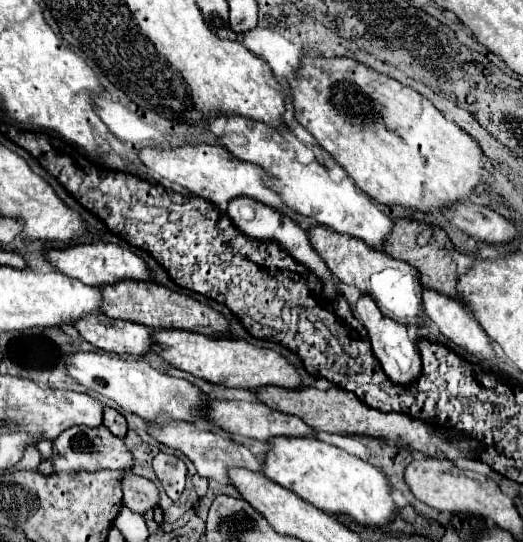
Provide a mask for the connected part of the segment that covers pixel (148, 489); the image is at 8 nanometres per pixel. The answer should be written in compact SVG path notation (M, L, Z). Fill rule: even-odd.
M129 472L123 478L123 504L137 514L145 514L159 504L159 492L151 480Z

